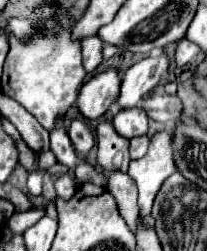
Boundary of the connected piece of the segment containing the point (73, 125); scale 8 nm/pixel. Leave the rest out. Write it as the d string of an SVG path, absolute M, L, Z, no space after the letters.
M79 118L69 120L67 134L69 134L71 142L73 142L73 148L79 154L87 154L91 150L91 146L93 146L93 134L91 134L91 130Z

